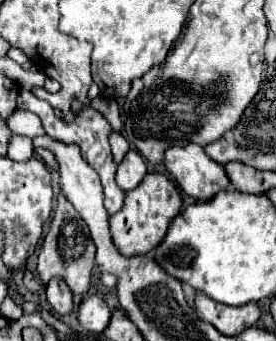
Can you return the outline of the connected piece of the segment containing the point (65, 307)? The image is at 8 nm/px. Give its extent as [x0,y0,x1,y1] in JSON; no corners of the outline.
[47,278,73,314]

